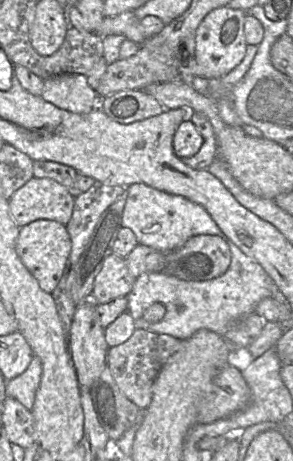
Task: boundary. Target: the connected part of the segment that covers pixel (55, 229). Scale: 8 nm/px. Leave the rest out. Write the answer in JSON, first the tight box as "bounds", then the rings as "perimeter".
{"bounds":[16,219,71,293],"perimeter":[[[38,219],[20,227],[16,251],[22,263],[38,281],[40,288],[52,293],[65,272],[71,251],[71,239],[65,225],[52,220]]]}

